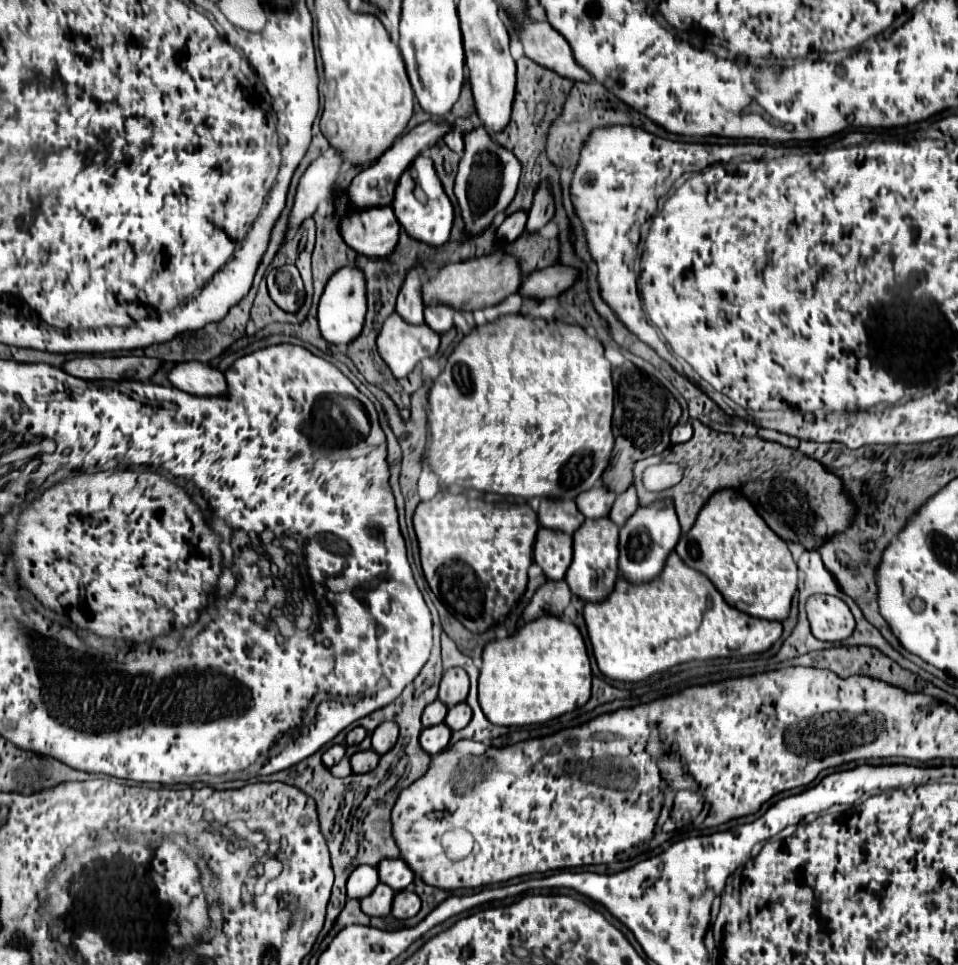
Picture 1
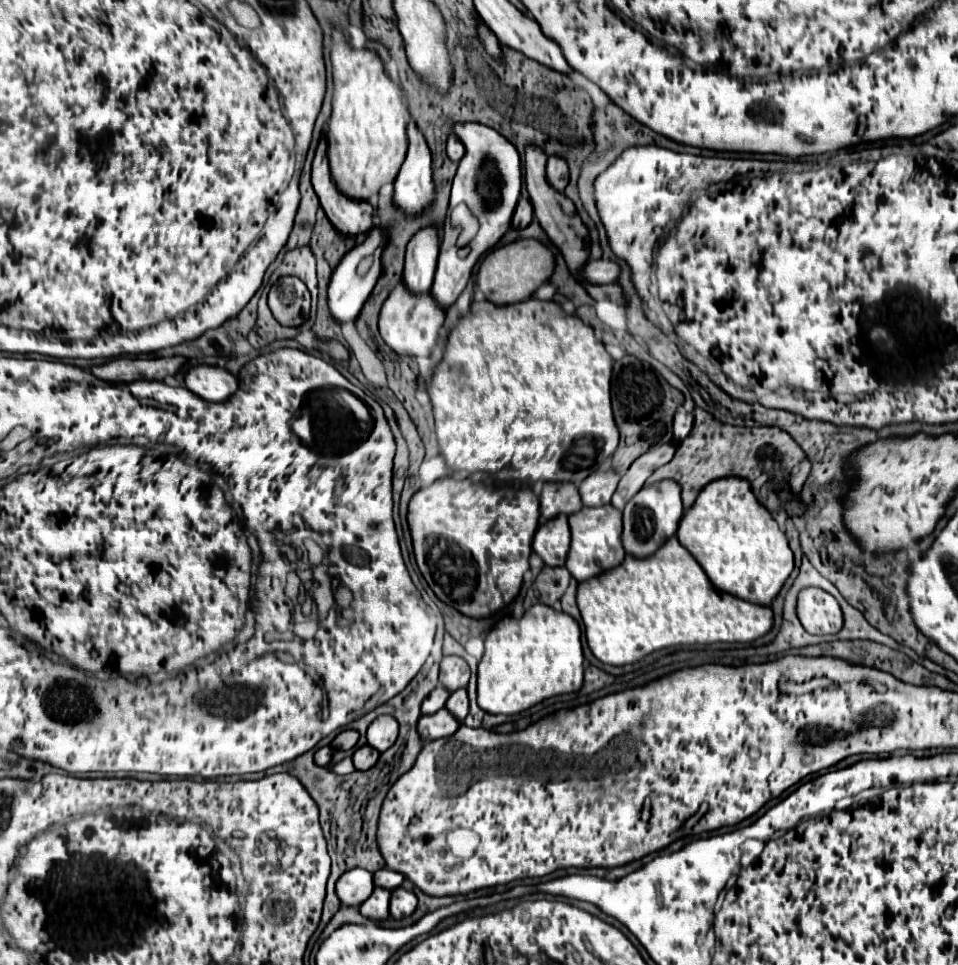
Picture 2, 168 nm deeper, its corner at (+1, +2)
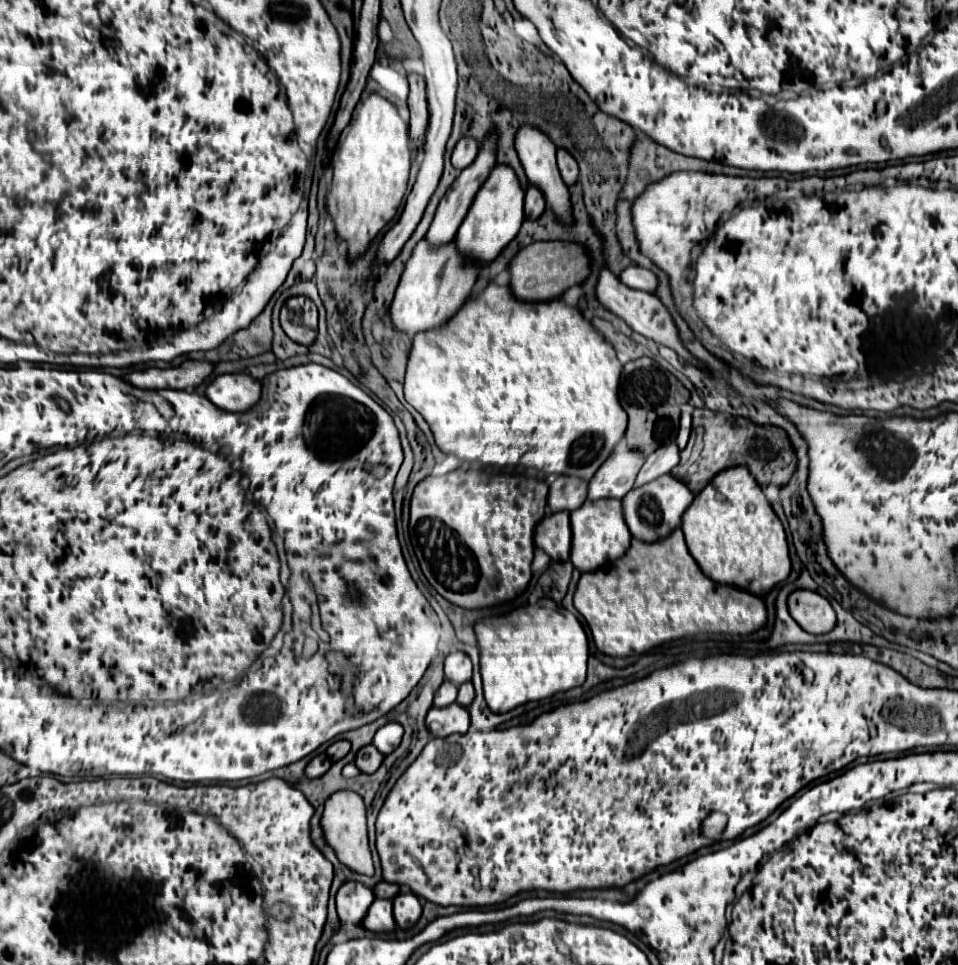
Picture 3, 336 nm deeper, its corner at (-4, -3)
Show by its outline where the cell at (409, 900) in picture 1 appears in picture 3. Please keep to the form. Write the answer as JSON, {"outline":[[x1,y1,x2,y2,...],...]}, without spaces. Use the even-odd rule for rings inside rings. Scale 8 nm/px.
{"outline":[[399,893,393,897,393,917,401,929,409,929,421,917,421,903,413,893]]}

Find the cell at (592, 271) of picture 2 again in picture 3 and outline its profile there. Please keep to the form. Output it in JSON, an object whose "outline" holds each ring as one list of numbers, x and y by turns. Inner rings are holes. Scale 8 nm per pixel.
{"outline":[[629,265,627,269,623,269,619,275,619,281,631,289,639,289,647,293,653,293,657,287,657,277,651,271,637,265]]}

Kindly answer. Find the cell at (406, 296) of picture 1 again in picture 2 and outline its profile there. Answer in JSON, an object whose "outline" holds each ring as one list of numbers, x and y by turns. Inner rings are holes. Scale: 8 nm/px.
{"outline":[[438,226,418,230,408,242,404,280,412,292,428,292,432,288,438,250,440,250]]}

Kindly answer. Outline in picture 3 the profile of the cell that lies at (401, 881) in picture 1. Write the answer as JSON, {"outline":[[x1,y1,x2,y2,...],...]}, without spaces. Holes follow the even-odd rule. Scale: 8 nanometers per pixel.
{"outline":[[381,881,373,887,375,891,375,897,383,897,383,899,393,899,397,893,399,893,399,885,395,883,387,883,387,881]]}

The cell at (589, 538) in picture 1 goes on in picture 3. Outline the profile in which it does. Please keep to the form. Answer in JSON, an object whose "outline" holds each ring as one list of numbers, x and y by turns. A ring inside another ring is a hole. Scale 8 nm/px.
{"outline":[[617,499,585,501,583,507,571,513,571,531,573,531,571,563,581,573,589,573,611,561,617,561,619,557,625,555,625,551,631,545,631,533,623,519,623,505]]}

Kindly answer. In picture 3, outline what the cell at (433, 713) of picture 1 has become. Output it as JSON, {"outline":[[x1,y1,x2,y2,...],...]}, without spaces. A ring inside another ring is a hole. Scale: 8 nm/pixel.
{"outline":[[443,681,443,685,435,693,433,705,435,707,447,707,447,705,455,703,455,699,457,699,457,687,453,683,449,683,449,681]]}

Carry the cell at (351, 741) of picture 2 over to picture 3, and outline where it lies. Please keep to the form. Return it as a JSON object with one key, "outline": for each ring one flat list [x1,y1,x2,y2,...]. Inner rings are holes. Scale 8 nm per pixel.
{"outline":[[335,741,329,749,327,749,327,755,333,759,333,761,339,761,343,759,351,749,351,743,349,741]]}

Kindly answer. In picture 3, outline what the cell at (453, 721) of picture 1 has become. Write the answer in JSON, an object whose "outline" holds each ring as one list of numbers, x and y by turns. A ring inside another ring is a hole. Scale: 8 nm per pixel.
{"outline":[[463,683,463,685,459,687,457,703,459,703,461,707,469,707,471,701,473,701,473,697,475,697,475,693,473,693,473,685,471,685,471,683]]}

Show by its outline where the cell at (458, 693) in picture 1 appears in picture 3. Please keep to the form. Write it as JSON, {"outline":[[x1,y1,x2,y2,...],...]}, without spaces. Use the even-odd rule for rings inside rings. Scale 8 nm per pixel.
{"outline":[[451,651,445,659,445,679,453,685,463,685,471,681,471,659,463,651]]}

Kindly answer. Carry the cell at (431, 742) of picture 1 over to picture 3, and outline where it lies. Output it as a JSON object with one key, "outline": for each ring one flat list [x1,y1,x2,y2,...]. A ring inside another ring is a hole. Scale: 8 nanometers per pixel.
{"outline":[[449,705,449,707,431,707,425,719,431,735,435,737,449,737,453,733,467,733,469,729,469,713,461,705]]}

